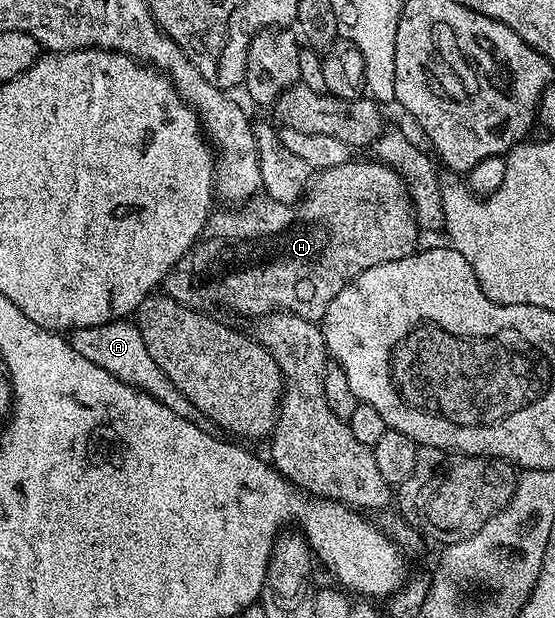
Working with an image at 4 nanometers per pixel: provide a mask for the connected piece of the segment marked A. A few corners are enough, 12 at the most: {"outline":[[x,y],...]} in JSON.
{"outline":[[135,322],[73,327],[81,357],[174,413],[193,406],[150,357]]}

